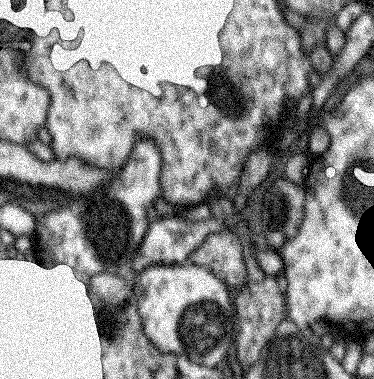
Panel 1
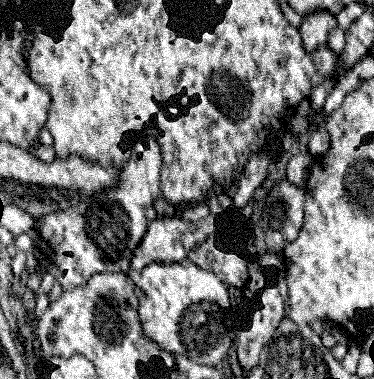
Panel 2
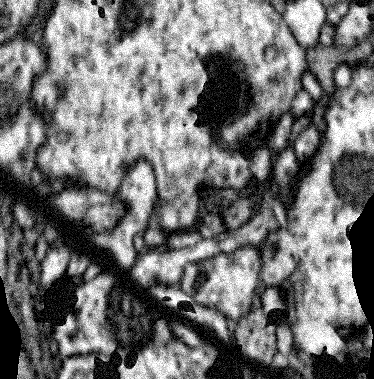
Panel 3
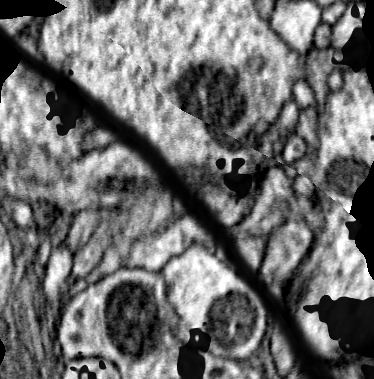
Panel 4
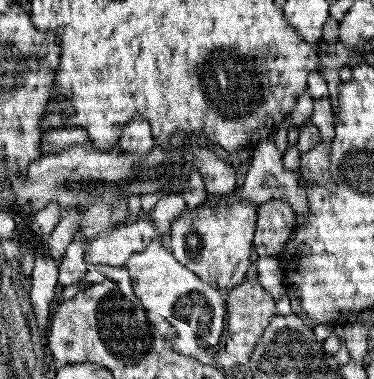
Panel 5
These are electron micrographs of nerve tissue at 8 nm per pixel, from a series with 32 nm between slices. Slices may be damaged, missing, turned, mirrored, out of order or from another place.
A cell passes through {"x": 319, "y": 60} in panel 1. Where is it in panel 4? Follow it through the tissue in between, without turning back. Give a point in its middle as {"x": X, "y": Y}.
{"x": 319, "y": 65}

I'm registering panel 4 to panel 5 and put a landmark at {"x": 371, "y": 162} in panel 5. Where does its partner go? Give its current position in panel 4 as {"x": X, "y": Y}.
{"x": 361, "y": 169}

